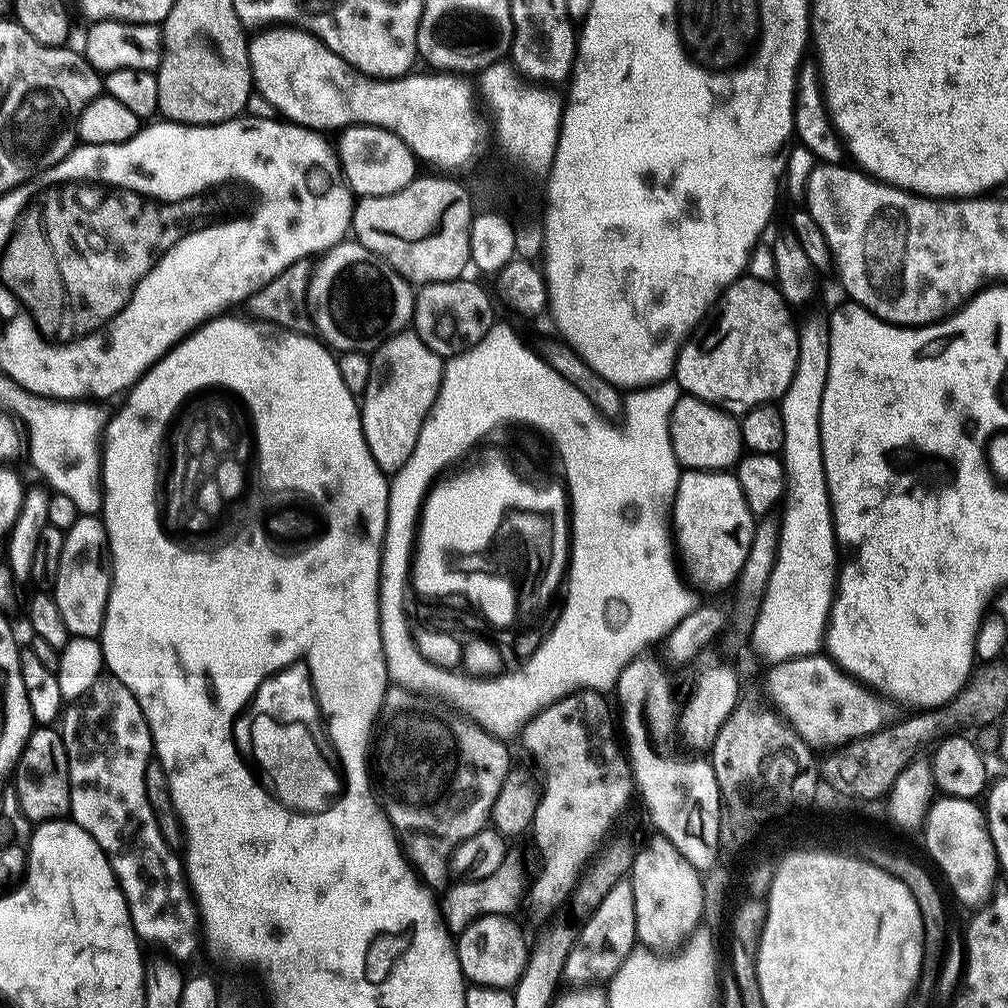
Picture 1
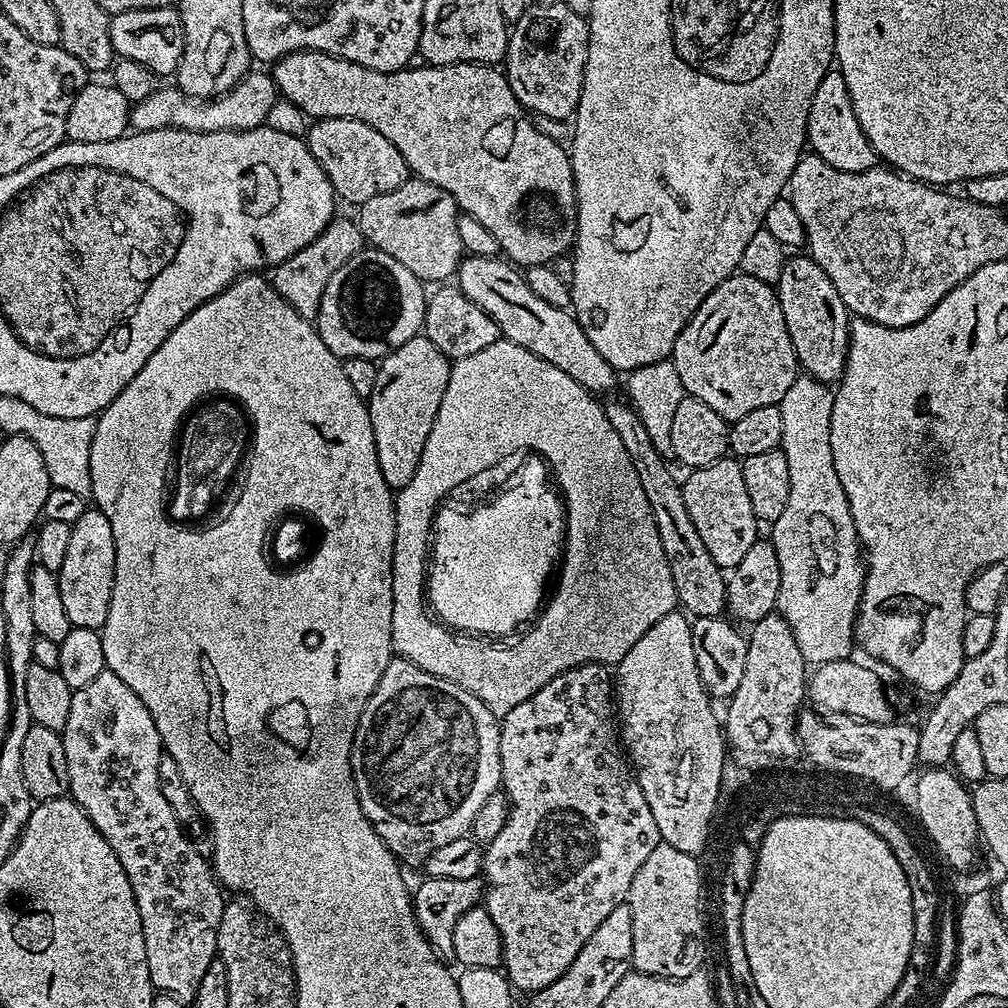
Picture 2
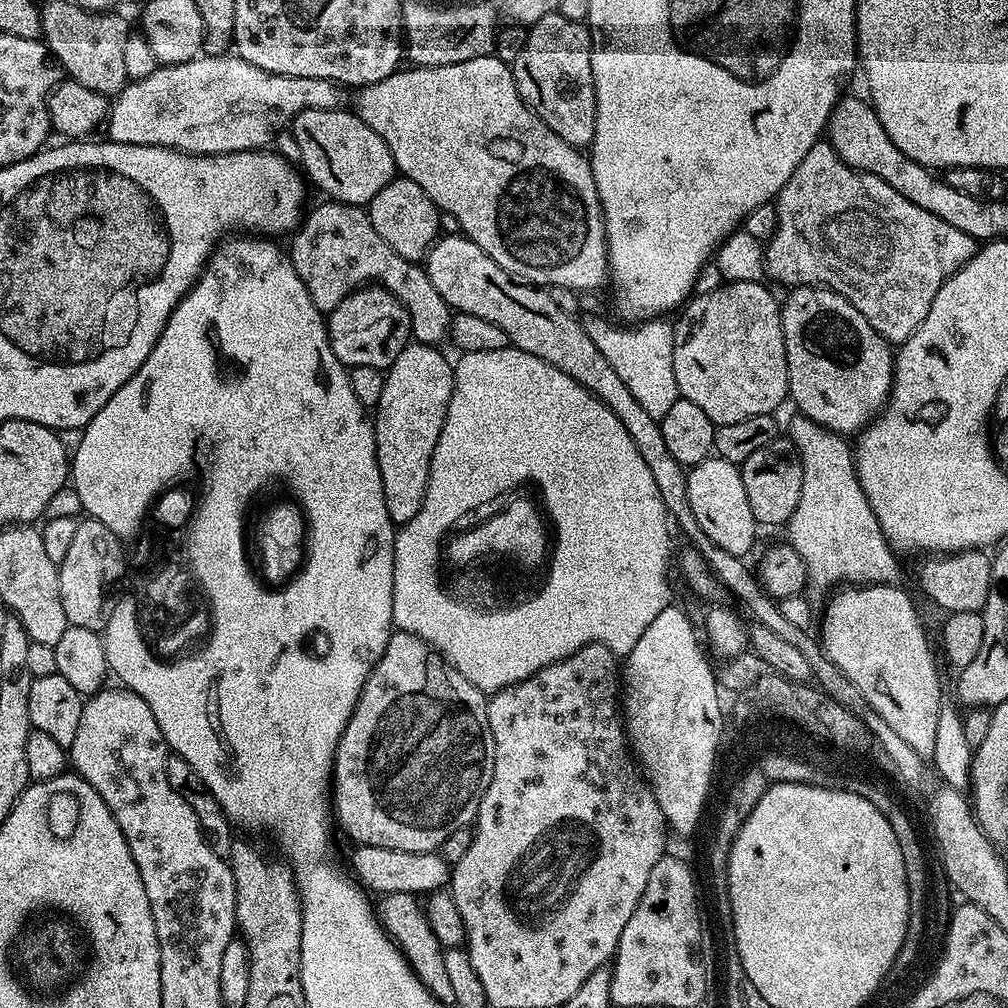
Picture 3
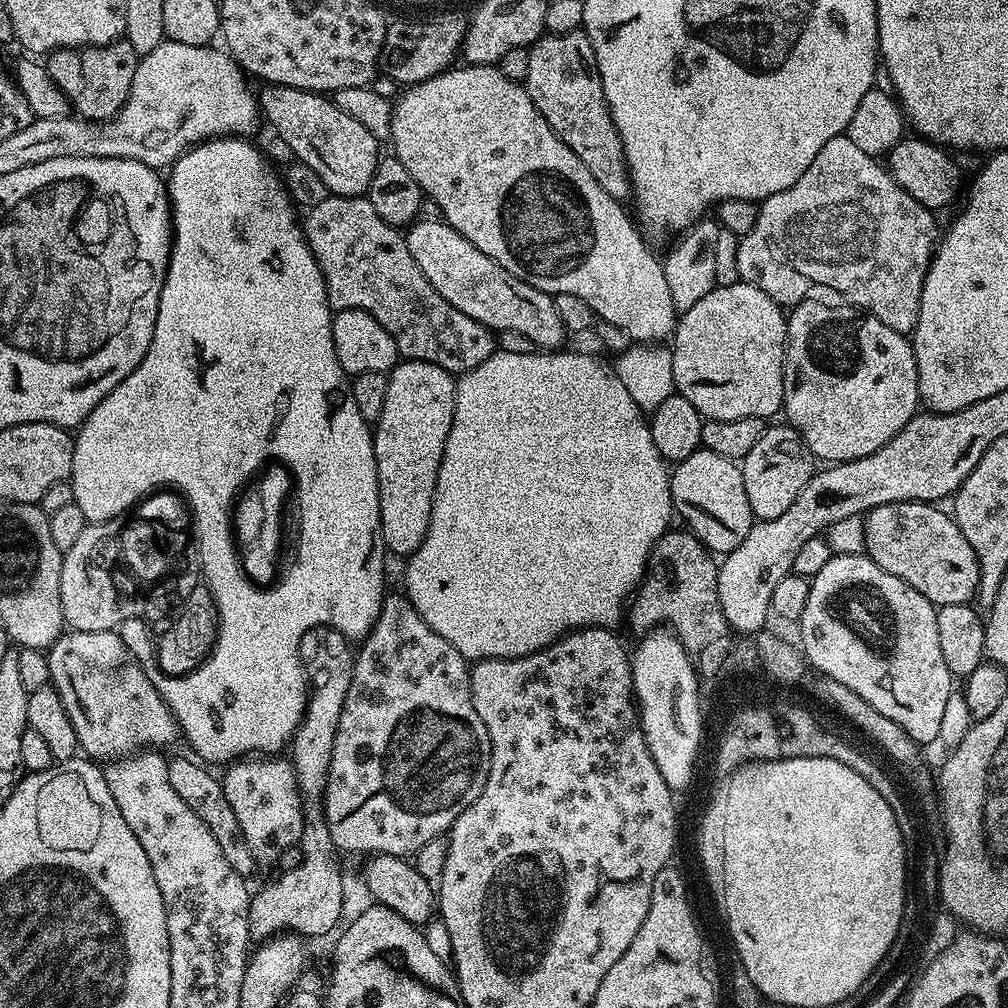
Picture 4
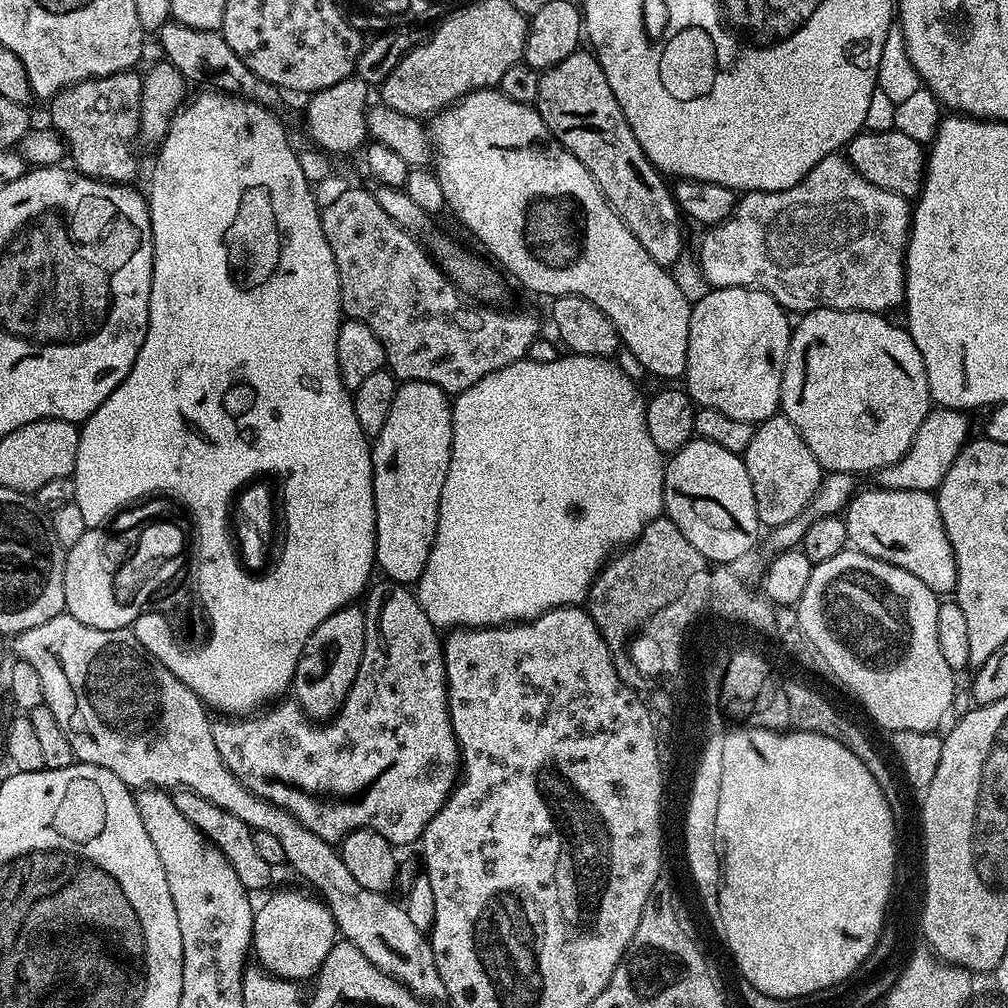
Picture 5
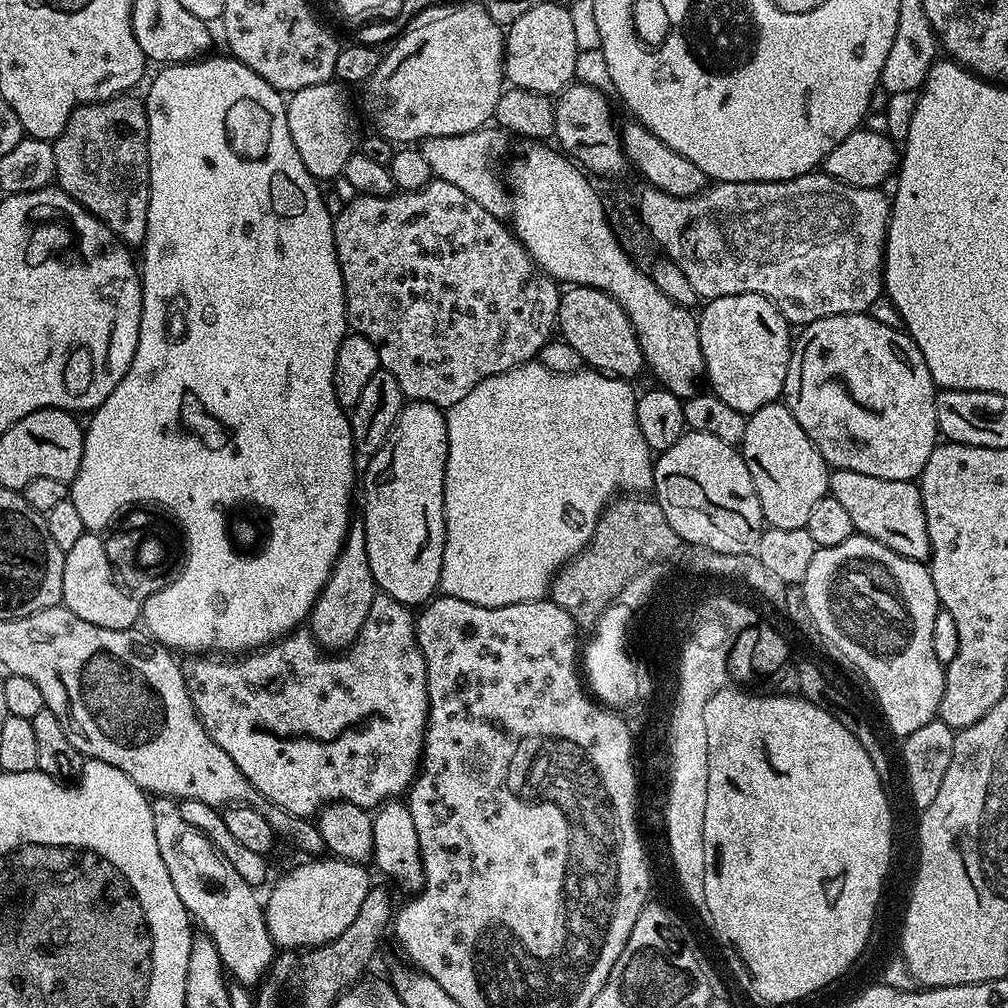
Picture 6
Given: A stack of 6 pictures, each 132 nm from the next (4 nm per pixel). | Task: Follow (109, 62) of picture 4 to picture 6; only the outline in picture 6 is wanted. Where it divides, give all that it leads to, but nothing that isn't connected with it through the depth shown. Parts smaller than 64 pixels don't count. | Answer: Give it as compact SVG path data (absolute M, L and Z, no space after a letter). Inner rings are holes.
M125 94L123 96L115 96L113 100L103 100L101 104L83 104L81 108L75 108L72 111L70 122L66 124L66 130L62 130L62 134L60 135L60 137L56 139L52 144L52 149L54 150L54 162L56 163L55 183L58 185L58 187L62 189L62 191L70 198L74 198L79 204L81 204L87 212L93 212L99 220L103 220L104 225L107 226L107 228L109 228L109 230L113 232L113 234L119 236L125 244L129 246L135 246L135 244L136 246L140 246L143 245L144 235L146 234L146 214L148 213L148 199L150 198L150 190L148 189L148 187L150 186L150 166L148 165L148 112L144 109L144 100L140 98L138 98L138 100L135 100L134 97L135 95Z

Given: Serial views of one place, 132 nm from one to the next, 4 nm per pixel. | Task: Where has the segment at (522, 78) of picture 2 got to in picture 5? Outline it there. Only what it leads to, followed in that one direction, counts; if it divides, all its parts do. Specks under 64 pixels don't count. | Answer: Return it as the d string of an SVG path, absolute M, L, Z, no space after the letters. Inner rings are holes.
M577 50L570 54L570 58L562 58L558 66L547 69L540 77L538 98L534 107L554 134L556 141L567 152L574 154L574 158L578 158L578 162L582 162L586 170L590 170L606 202L613 212L618 214L618 218L622 218L630 234L634 234L634 238L642 242L646 254L650 254L650 258L654 258L654 262L658 262L663 268L671 269L679 264L684 248L680 230L682 213L676 206L676 199L672 197L671 187L667 183L664 185L665 177L646 158L642 146L638 146L638 138L634 138L634 130L630 130L630 122L626 122L626 114L622 114L622 106L618 106L614 90L610 90L606 74L596 61L595 55L588 50Z

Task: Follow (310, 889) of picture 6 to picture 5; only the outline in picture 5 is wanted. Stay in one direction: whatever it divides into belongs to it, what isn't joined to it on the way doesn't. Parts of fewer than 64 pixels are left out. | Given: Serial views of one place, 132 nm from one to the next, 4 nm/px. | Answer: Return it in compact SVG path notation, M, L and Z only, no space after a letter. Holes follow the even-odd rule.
M296 888L273 891L264 905L252 913L252 947L259 967L274 976L297 982L311 981L319 972L326 954L338 942L338 929L327 904L315 895L307 896Z

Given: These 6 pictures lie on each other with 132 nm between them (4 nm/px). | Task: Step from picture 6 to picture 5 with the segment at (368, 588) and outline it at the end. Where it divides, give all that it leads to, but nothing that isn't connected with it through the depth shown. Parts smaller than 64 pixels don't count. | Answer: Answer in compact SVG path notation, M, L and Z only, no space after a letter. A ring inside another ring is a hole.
M349 606L330 614L330 618L322 621L314 630L314 634L310 634L298 658L290 689L295 703L300 705L309 720L328 722L340 711L350 694L350 686L354 686L365 642L364 610L360 606Z

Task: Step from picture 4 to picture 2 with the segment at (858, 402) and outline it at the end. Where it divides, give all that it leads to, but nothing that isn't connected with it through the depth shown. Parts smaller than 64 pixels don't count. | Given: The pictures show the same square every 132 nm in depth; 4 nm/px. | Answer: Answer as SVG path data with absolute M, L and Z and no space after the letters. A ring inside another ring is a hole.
M792 254L785 259L782 274L774 287L782 306L782 318L786 318L790 342L796 351L797 365L824 385L839 381L848 357L850 313L838 290L834 290L834 282L830 282L822 266L814 263L811 255Z

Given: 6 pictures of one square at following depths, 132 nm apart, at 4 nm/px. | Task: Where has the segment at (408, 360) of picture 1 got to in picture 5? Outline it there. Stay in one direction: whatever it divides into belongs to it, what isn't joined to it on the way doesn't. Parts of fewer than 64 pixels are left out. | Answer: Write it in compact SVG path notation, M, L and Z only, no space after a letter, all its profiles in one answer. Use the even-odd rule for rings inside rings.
M405 380L394 394L394 403L386 417L386 426L374 438L372 450L372 485L374 486L374 514L376 515L376 562L385 577L405 586L415 585L426 558L430 558L432 543L438 526L438 506L442 498L442 482L450 470L452 449L452 406L449 393L430 382Z

